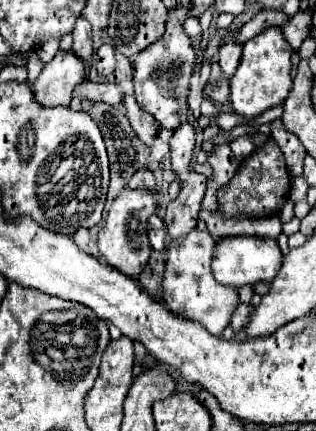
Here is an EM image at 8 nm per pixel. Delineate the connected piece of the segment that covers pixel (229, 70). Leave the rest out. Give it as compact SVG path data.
M226 41L222 47L220 47L220 55L218 55L218 63L220 67L224 69L224 73L228 77L234 75L238 63L240 63L240 57L242 57L242 45L236 43L236 41Z

